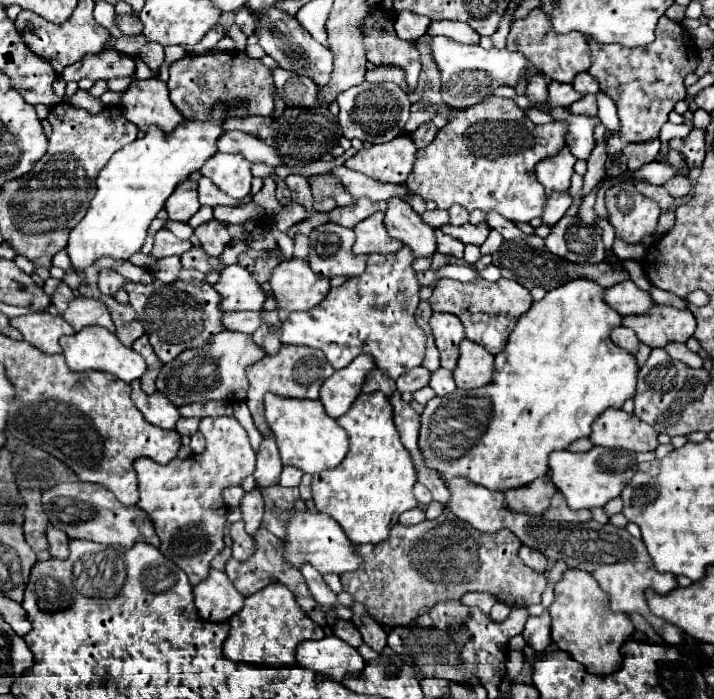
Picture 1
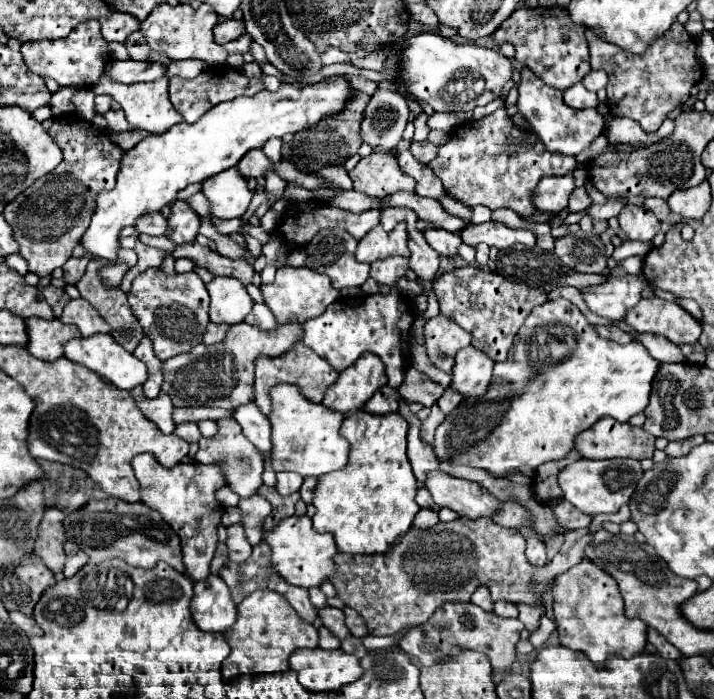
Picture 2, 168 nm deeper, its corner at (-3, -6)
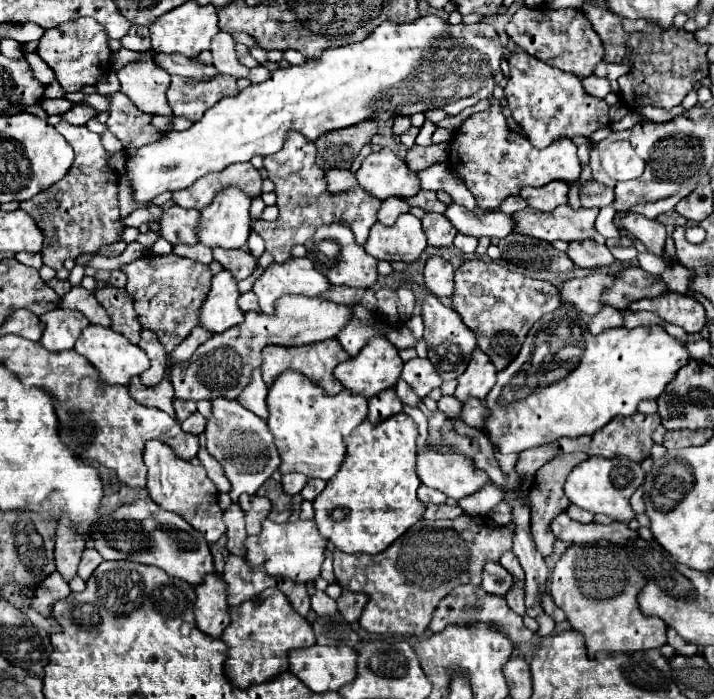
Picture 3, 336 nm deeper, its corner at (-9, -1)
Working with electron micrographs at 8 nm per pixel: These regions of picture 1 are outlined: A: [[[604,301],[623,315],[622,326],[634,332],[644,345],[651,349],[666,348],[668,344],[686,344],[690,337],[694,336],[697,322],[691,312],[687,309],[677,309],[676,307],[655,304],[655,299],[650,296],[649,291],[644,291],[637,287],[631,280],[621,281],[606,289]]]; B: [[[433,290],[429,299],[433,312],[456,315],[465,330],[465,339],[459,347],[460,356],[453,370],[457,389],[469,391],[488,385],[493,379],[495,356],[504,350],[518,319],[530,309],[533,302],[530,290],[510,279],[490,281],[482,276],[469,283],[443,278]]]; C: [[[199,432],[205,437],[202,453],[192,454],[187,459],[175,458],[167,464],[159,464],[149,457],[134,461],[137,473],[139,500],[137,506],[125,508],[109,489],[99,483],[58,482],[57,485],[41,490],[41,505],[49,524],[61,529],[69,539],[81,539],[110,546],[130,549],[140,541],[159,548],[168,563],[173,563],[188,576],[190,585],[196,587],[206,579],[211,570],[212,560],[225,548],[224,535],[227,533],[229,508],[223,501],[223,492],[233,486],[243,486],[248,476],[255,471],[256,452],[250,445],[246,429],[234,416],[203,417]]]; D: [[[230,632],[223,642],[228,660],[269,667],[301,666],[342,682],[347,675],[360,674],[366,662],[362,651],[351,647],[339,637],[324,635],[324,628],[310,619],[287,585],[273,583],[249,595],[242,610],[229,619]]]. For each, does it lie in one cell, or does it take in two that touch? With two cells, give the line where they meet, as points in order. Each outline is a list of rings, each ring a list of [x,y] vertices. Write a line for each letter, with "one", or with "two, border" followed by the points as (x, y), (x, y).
A: two, border (655, 304), (644, 315), (623, 316)
B: two, border (465, 338), (481, 344), (494, 356)
C: two, border (137, 506), (151, 520), (159, 540), (159, 547)
D: two, border (324, 635), (319, 639), (303, 640), (296, 647), (294, 655), (298, 664)

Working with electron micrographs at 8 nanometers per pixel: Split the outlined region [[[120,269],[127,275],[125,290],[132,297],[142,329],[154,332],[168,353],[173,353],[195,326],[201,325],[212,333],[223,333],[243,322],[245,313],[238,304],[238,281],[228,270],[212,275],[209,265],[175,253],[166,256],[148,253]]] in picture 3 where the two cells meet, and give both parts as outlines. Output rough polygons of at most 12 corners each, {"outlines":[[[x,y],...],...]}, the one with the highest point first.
{"outlines":[[[148,253],[120,269],[163,349],[199,325],[209,265]],[[228,270],[212,275],[199,325],[223,333],[243,322]]]}

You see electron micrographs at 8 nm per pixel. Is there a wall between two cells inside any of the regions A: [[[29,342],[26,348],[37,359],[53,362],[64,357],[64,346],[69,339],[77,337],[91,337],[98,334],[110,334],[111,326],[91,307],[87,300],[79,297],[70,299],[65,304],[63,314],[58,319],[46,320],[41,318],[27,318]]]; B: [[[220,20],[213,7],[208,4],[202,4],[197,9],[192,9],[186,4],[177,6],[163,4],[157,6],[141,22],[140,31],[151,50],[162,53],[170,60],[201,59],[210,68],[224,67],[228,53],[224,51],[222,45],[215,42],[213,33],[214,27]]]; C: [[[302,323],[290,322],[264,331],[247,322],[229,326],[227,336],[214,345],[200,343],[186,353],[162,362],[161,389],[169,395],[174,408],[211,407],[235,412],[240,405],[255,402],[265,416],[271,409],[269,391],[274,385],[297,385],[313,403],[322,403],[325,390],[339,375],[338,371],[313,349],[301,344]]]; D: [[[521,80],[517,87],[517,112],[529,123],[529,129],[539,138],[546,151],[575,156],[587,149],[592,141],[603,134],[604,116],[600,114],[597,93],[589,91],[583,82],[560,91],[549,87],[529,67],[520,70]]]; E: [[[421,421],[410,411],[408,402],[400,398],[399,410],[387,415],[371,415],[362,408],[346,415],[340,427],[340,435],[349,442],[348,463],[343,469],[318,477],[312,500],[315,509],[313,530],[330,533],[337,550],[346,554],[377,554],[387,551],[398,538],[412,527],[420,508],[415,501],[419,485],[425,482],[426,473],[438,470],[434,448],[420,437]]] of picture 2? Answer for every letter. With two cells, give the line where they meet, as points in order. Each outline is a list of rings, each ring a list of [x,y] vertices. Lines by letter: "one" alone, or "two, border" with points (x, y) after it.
A: two, border (59, 318), (62, 322), (74, 324), (81, 336)
B: one
C: two, border (299, 342), (287, 352), (278, 356), (262, 354), (254, 362), (254, 401)
D: two, border (563, 91), (563, 100), (569, 106), (574, 108), (593, 106), (595, 108)
E: two, border (398, 411), (408, 425), (406, 455), (414, 477), (419, 484)

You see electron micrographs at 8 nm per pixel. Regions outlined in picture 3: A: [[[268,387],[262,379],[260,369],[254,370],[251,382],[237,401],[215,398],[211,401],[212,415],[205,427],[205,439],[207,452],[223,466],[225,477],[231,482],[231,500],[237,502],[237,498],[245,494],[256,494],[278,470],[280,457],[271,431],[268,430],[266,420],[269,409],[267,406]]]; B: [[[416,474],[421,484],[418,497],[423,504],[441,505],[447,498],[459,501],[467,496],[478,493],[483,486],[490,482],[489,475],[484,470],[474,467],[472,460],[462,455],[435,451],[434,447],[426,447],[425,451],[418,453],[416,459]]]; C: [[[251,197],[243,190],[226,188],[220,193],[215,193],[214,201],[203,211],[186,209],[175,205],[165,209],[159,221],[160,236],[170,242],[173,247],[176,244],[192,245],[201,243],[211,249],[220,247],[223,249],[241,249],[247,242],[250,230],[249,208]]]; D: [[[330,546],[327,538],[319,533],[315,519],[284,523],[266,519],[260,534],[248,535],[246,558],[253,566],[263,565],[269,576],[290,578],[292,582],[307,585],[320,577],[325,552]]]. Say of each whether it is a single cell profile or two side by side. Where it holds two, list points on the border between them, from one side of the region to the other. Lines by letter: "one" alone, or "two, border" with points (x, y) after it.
A: two, border (237, 401), (251, 411), (265, 421)
B: two, border (421, 483), (442, 491), (447, 497)
C: two, border (200, 211), (198, 223), (195, 227), (195, 236), (198, 242)
D: one

